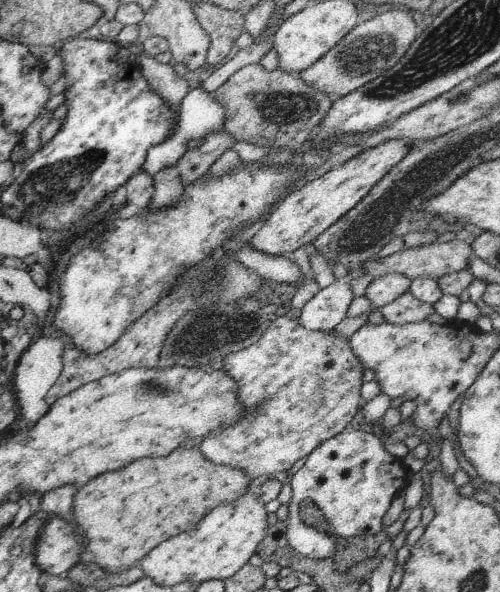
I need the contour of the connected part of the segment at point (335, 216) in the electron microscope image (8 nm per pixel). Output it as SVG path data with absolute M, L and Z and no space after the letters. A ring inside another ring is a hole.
M386 139L383 143L370 145L368 149L347 160L337 169L324 173L318 179L306 183L300 189L292 190L290 195L281 201L272 211L268 221L253 230L254 237L248 241L248 245L254 251L260 251L264 255L292 254L302 245L313 242L322 235L328 227L332 227L338 219L348 215L368 193L388 175L393 167L396 167L412 149L412 143L403 139Z

